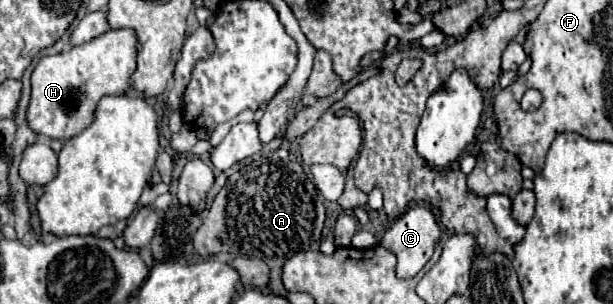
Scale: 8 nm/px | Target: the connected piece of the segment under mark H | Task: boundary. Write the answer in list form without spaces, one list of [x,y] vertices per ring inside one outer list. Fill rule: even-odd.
[[[129,28],[109,30],[91,42],[73,46],[67,52],[39,60],[31,76],[31,102],[27,122],[43,136],[71,140],[91,122],[103,96],[125,94],[131,88],[131,74],[137,70],[137,34]]]

